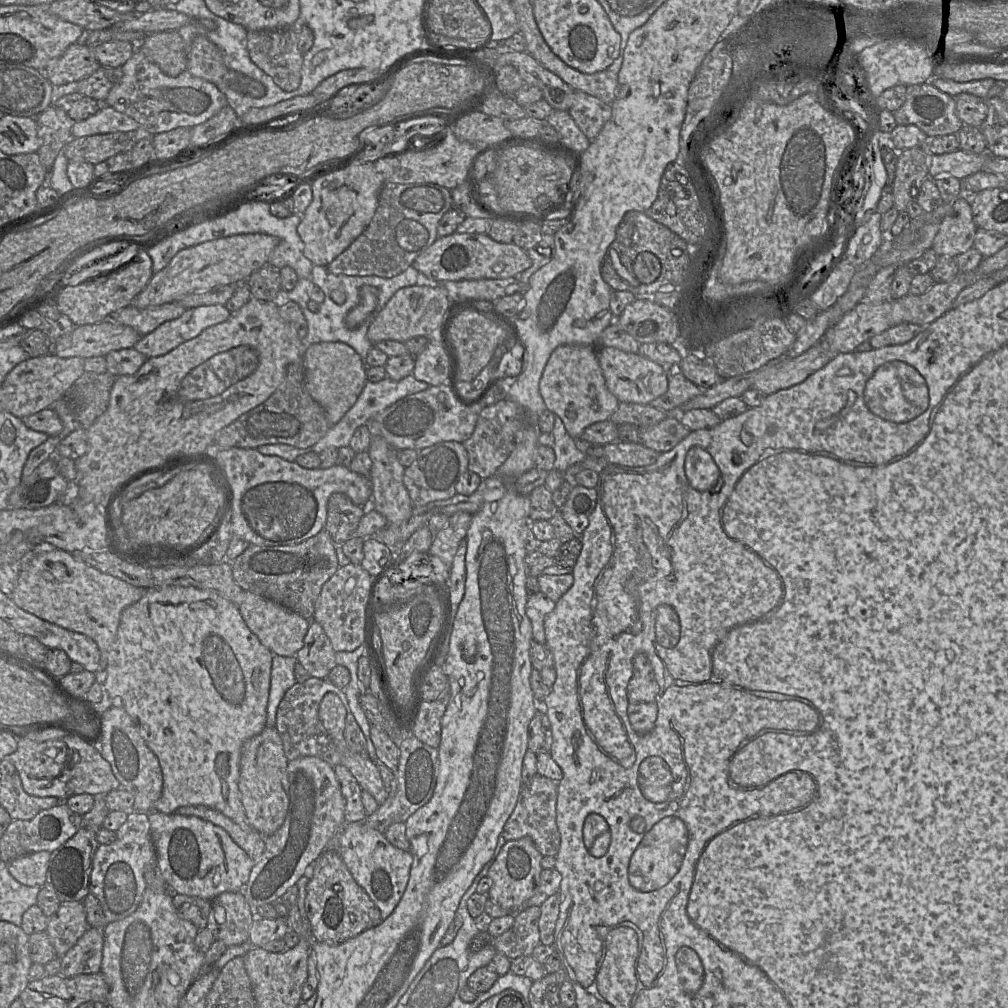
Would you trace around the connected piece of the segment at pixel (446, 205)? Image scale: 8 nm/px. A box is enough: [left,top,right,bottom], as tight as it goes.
[327,182,452,278]

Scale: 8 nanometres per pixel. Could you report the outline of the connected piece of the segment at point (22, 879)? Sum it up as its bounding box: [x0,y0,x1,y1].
[6,851,51,886]

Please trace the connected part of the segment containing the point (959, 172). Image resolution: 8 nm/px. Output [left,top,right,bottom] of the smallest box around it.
[928,149,989,179]

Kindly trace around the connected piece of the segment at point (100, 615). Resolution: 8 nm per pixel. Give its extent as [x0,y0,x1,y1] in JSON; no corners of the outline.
[10,549,146,686]

